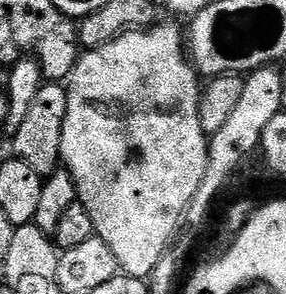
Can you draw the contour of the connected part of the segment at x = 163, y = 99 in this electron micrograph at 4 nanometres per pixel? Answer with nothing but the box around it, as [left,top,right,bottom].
[61,20,210,267]

